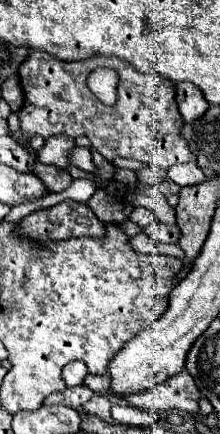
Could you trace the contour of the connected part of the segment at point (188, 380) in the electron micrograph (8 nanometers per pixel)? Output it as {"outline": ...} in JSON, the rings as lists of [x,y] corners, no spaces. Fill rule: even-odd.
{"outline":[[[181,370],[159,386],[137,394],[125,396],[125,400],[135,408],[145,410],[185,410],[189,414],[197,414],[199,410],[199,390],[193,378]]]}

